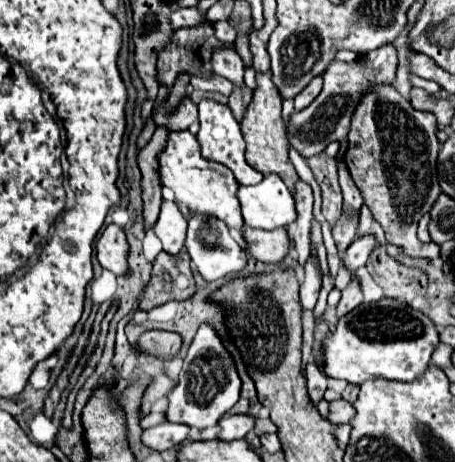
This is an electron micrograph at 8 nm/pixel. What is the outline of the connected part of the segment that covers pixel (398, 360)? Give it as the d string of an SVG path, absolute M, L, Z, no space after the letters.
M385 297L375 303L361 303L351 313L339 317L333 335L321 341L321 365L327 377L353 385L375 377L413 381L427 369L437 343L437 327L429 317L397 299Z

